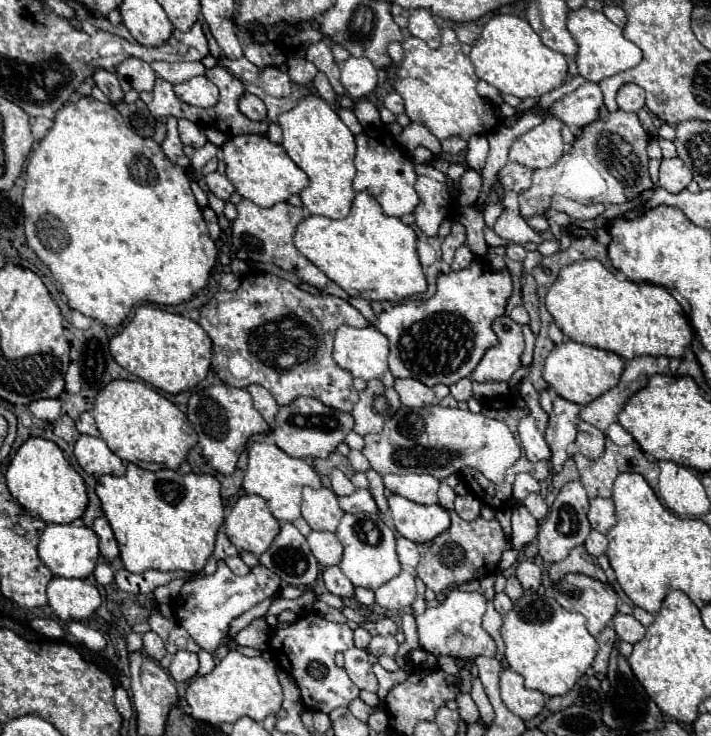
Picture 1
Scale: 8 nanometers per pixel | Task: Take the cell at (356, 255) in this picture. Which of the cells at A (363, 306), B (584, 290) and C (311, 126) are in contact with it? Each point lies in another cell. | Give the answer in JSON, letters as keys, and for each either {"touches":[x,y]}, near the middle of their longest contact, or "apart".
{"A":{"touches":[362,298]},"B":"apart","C":{"touches":[334,218]}}

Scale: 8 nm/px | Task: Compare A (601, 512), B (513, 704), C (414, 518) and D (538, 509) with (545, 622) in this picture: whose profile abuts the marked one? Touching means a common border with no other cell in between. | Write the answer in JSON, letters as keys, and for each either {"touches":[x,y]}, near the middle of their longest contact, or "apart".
{"A":"apart","B":{"touches":[523,681]},"C":"apart","D":"apart"}

